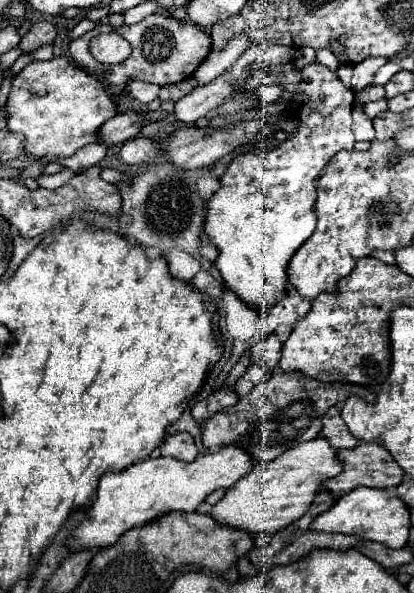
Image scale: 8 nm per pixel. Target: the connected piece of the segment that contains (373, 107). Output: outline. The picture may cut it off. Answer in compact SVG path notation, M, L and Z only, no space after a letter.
M384 97L384 99L380 99L380 101L366 103L366 105L364 105L364 113L366 113L368 117L372 117L372 119L374 119L376 115L380 115L382 111L386 111L386 109L388 109L388 107L386 107L386 101L388 101L388 99Z

